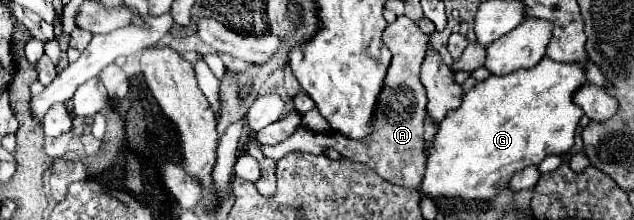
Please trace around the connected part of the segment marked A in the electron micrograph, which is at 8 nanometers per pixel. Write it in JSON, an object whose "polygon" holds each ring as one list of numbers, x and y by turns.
{"polygon":[[399,16,393,24,389,24,383,30,383,44,391,50,393,62,385,78,383,92,379,96,379,104,375,108,375,120,373,120,373,134,363,140,347,140,345,136,333,132,329,136,317,134,311,130,305,130,303,126,289,136,283,144,275,146,261,146,266,157,274,160,283,158,289,152,311,152,311,154,321,154,323,148,333,148,341,156,361,162,375,170,381,178,387,178,393,186,407,186,411,190,419,188,419,182,423,182,423,174,427,168,427,154,425,154,425,142,423,142,423,120,427,116,427,98,425,98,425,88,419,80,419,68,425,58,425,48,427,48,429,36,419,30,417,24,413,24,409,18]]}

